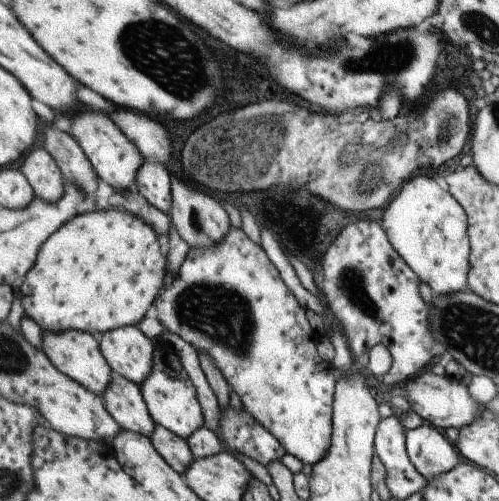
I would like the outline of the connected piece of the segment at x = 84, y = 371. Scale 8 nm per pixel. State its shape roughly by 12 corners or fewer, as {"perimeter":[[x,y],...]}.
{"perimeter":[[43,333],[53,365],[103,396],[113,383],[99,337]]}

